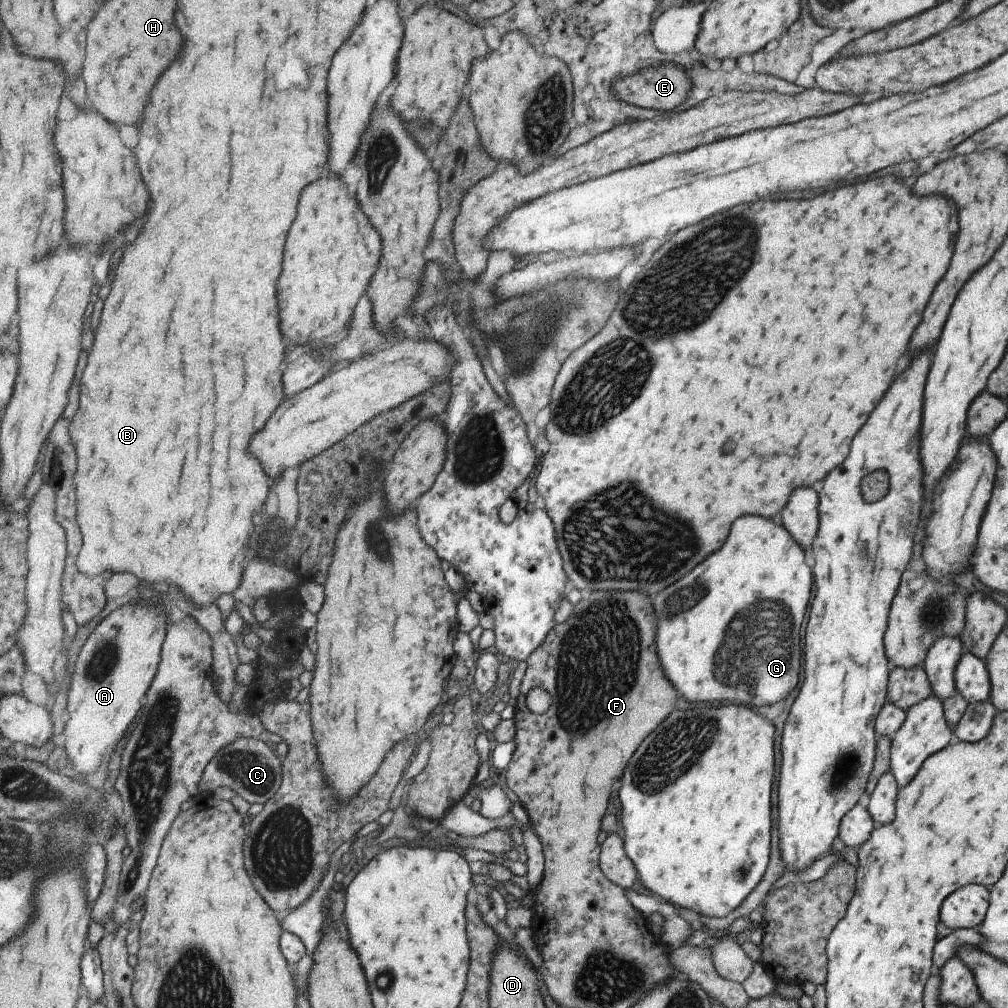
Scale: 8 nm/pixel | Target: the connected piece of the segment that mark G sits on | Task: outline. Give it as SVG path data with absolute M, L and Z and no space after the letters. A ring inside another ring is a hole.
M739 516L737 524L733 524L733 532L729 532L729 544L721 548L721 552L713 552L709 560L703 560L689 572L689 576L683 576L677 580L677 584L669 586L665 592L661 592L655 600L657 618L659 618L659 640L657 640L658 653L662 660L666 675L672 680L673 686L681 696L689 702L735 702L735 704L747 704L747 706L767 706L773 702L779 702L789 694L799 676L799 658L801 658L801 646L799 646L799 628L803 622L803 614L809 602L813 576L809 566L803 560L803 550L797 546L797 542L790 537L781 522L761 518L761 516Z

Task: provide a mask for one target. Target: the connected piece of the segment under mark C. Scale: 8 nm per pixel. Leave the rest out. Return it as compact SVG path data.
M252 737L239 739L237 742L225 747L208 766L209 768L205 770L200 780L201 792L204 790L212 791L213 782L217 786L229 784L245 800L249 800L250 804L256 802L266 805L275 796L283 778L281 760L273 754L273 750L271 751L265 741L253 739Z

